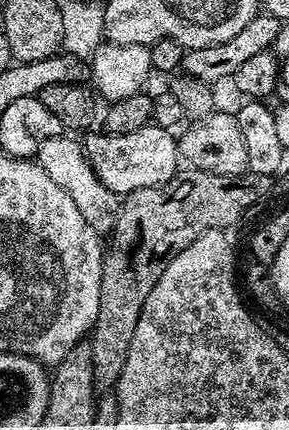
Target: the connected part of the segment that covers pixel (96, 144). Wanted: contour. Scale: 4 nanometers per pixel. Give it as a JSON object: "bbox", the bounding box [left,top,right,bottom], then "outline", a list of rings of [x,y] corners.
{"bbox":[84,124,179,196],"outline":[[[151,124],[136,128],[136,132],[89,134],[84,138],[86,158],[96,172],[100,184],[104,184],[104,188],[108,188],[113,194],[125,196],[140,188],[162,186],[179,173],[178,138],[169,130]]]}

